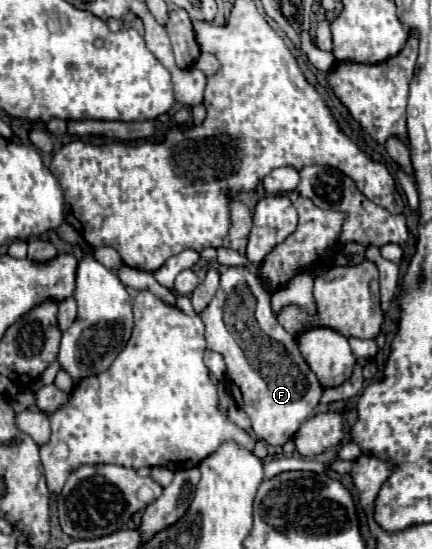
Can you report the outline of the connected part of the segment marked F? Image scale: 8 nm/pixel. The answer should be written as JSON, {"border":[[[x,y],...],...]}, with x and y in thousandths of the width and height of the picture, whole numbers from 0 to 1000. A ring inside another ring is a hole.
{"border":[[[563,485],[525,488],[512,499],[507,528],[498,532],[493,546],[461,576],[479,597],[475,601],[479,634],[493,641],[507,641],[516,648],[516,656],[525,663],[525,696],[530,696],[535,721],[544,721],[544,732],[553,736],[553,743],[563,743],[572,750],[572,758],[581,761],[586,787],[590,787],[595,801],[609,801],[623,812],[655,812],[664,801],[678,798],[678,791],[688,787],[697,769],[706,769],[720,758],[725,743],[738,736],[748,707],[743,707],[734,685],[715,674],[706,652],[697,648],[697,641],[688,634],[688,619],[669,605],[660,605],[660,597],[641,587],[641,576],[627,561],[627,536],[613,528],[604,506],[581,499]],[[535,550],[553,550],[553,557],[563,557],[563,565],[530,568],[525,561]]]}

